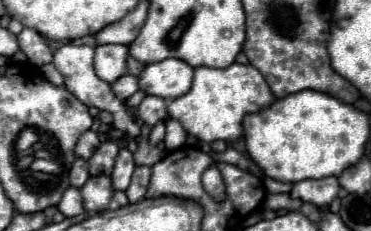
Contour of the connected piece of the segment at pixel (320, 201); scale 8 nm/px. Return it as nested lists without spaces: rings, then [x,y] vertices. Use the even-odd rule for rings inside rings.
[[[324,177],[324,179],[306,179],[294,185],[292,197],[300,197],[302,201],[314,203],[316,207],[324,209],[332,203],[332,199],[338,195],[340,185],[336,177]]]

